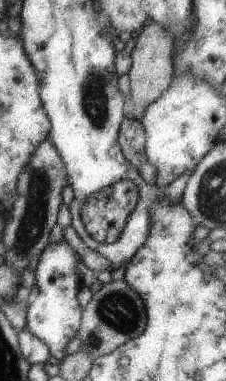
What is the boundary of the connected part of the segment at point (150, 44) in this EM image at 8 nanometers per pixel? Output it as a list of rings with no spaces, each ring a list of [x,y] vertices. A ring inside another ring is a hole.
[[[147,20],[146,24],[138,31],[135,45],[129,53],[132,63],[127,73],[127,76],[129,76],[129,96],[133,106],[131,110],[133,119],[139,121],[145,106],[159,98],[159,95],[163,94],[167,90],[167,86],[171,84],[174,75],[173,65],[171,64],[172,46],[173,38],[171,38],[171,34],[153,21]]]

